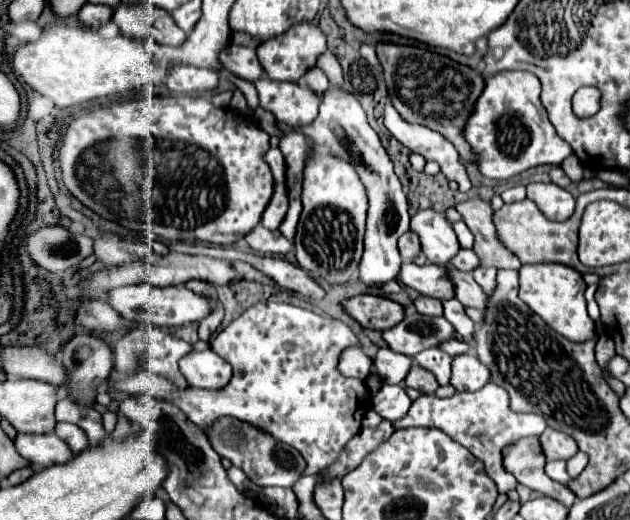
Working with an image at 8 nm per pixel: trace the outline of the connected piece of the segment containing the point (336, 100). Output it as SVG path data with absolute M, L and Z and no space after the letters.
M331 87L327 95L323 95L319 117L315 119L315 123L299 131L303 131L315 145L321 143L333 157L341 157L355 167L369 199L365 253L359 265L359 279L367 287L381 289L383 283L393 281L399 275L401 255L399 255L397 239L409 231L409 211L407 211L409 205L401 191L401 183L393 171L393 163L379 141L379 135L367 123L365 111L359 105L359 101L351 93L341 91L337 87Z

